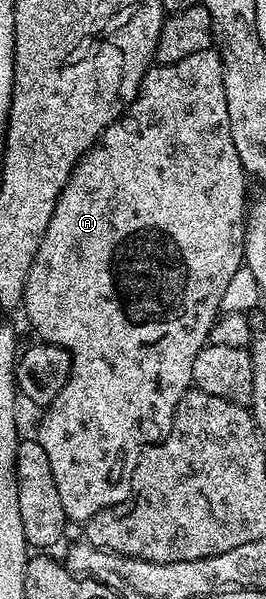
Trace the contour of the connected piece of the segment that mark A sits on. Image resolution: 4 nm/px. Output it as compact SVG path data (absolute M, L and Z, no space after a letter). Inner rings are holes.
M216 48L194 52L194 56L186 56L186 60L178 60L174 64L153 65L146 72L136 99L129 104L123 116L105 128L99 142L72 169L70 180L54 208L54 216L50 218L50 228L46 228L46 236L42 236L42 244L24 281L22 303L22 311L36 329L36 338L41 343L65 349L72 358L72 375L66 380L62 392L58 392L58 396L54 396L52 403L41 413L44 415L40 418L40 427L34 431L36 441L42 444L46 457L50 459L50 472L54 472L54 484L69 523L86 524L98 512L126 500L132 493L132 477L134 468L138 468L138 460L149 446L155 446L172 431L174 412L184 393L193 385L194 360L209 341L211 328L221 313L220 305L226 287L230 285L234 272L244 266L246 203L250 198L248 185L250 182L238 156L238 148L234 148L234 136L230 136L224 62Z

